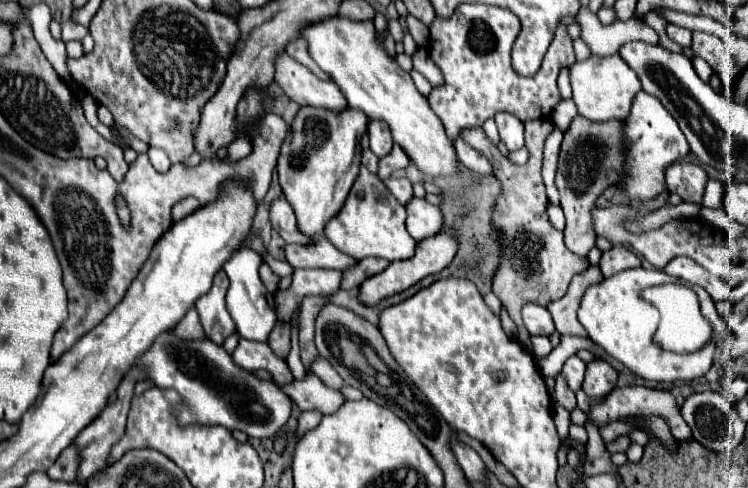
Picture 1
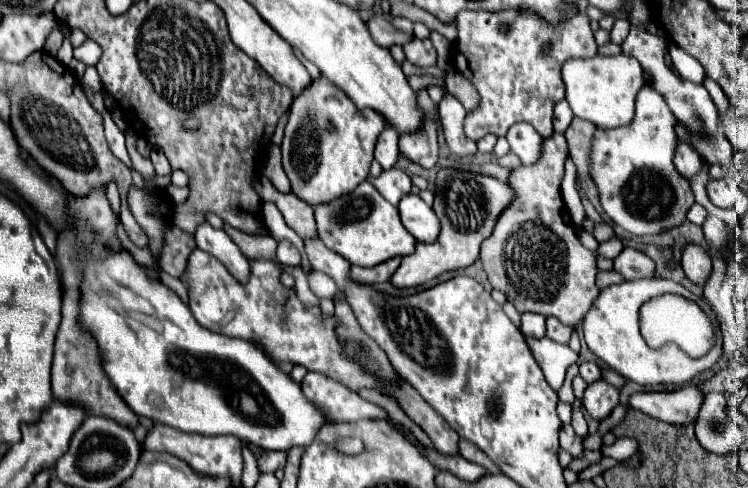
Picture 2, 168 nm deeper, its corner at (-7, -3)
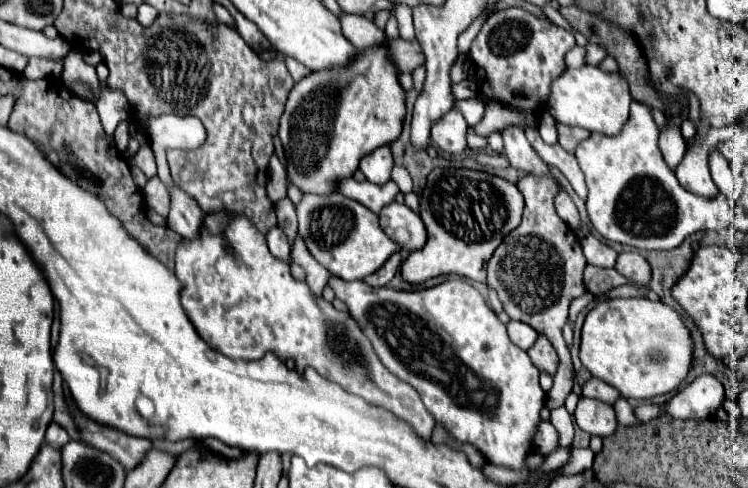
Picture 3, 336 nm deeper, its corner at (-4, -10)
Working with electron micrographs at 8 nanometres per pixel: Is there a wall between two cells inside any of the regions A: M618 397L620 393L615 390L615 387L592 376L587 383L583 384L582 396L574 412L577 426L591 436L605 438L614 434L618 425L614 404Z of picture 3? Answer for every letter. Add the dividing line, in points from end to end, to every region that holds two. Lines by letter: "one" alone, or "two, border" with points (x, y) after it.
A: two, border (582, 396), (598, 398), (613, 404)

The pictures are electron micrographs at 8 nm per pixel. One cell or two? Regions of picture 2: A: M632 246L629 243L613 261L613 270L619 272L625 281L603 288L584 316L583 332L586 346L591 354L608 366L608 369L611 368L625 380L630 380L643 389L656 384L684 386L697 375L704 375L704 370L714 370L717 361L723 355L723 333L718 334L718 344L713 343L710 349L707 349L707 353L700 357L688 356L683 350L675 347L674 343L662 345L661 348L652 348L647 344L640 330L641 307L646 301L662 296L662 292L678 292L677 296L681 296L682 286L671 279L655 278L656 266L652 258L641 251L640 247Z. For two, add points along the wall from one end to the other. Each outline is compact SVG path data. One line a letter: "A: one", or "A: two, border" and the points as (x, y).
A: two, border (653, 277), (639, 278), (625, 281)

